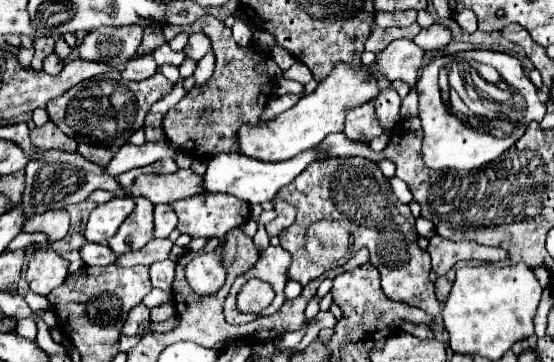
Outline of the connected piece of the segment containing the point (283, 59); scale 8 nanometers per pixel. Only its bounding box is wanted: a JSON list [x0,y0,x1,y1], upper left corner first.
[270,46,296,70]

